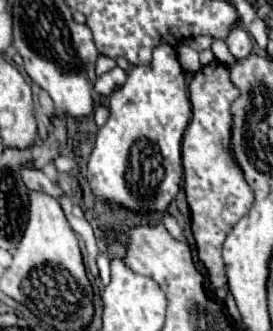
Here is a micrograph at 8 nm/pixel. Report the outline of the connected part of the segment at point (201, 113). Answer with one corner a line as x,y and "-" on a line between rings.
217,60
201,68
189,84
189,100
193,106
193,118
183,138
183,168
185,168
185,194
191,210
191,228
197,242
199,258
209,270
209,282
213,296
225,300
225,264
221,258
221,246
227,232
237,224
253,204
253,190
245,182
241,170
233,164
229,150
231,114
229,104
239,96
239,90
231,84
229,72

